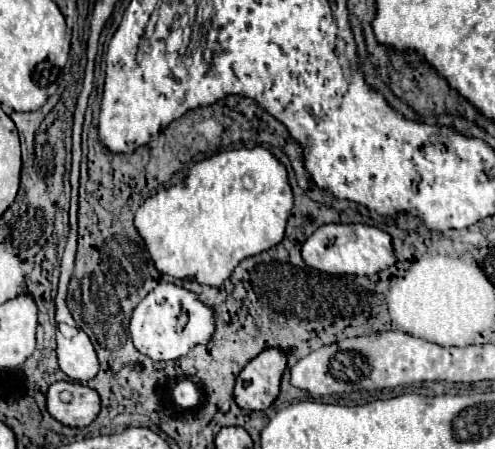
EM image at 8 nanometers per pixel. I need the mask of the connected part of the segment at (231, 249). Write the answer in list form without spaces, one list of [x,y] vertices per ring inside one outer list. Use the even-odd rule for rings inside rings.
[[[261,146],[253,150],[229,150],[197,162],[181,184],[147,198],[135,214],[135,228],[145,240],[153,266],[161,274],[181,280],[189,278],[203,286],[221,286],[241,260],[261,254],[283,240],[291,206],[293,194],[287,182],[287,170],[269,150]],[[243,176],[249,176],[251,188],[243,184]]]

